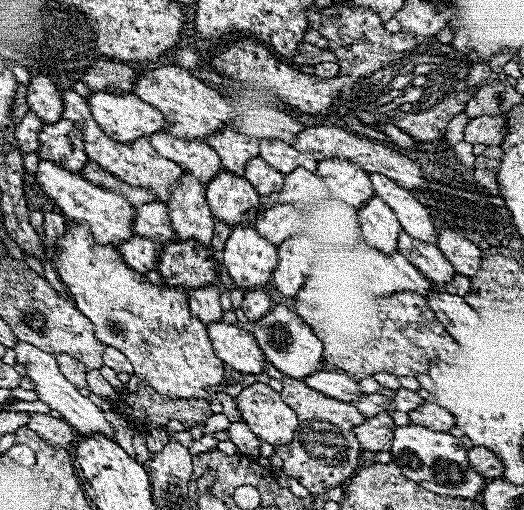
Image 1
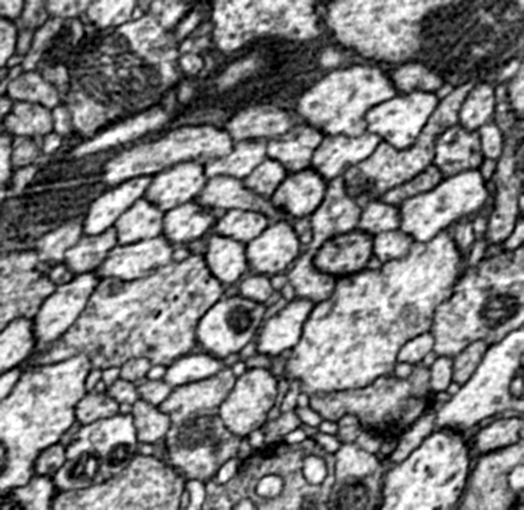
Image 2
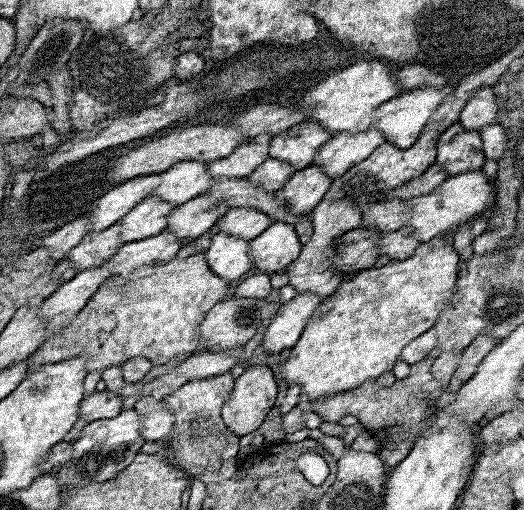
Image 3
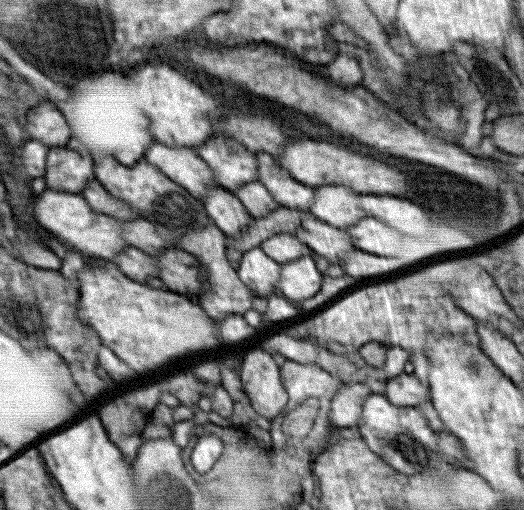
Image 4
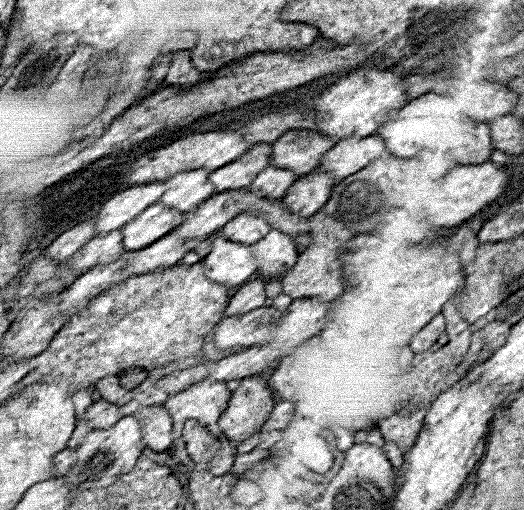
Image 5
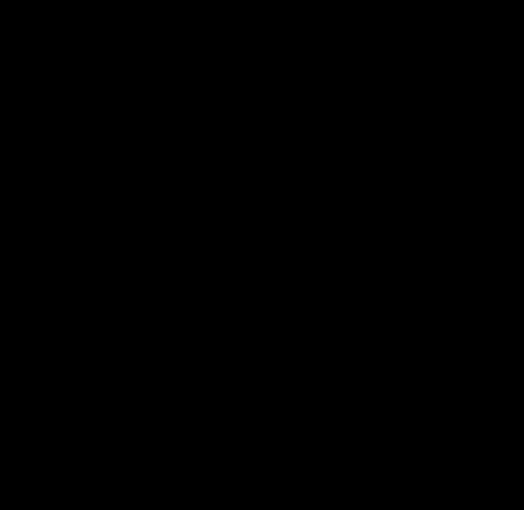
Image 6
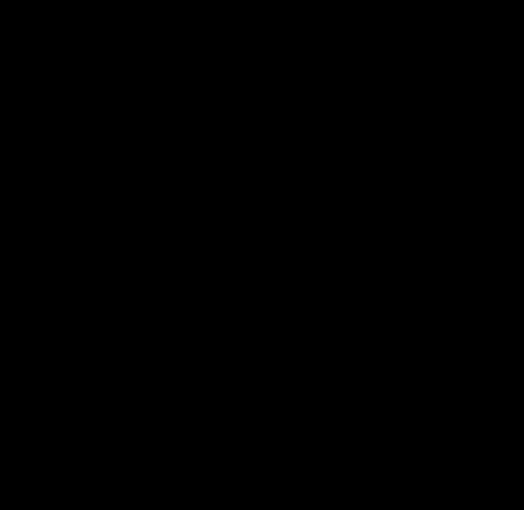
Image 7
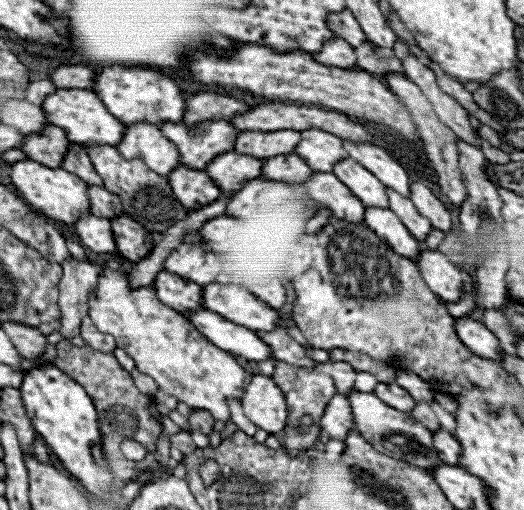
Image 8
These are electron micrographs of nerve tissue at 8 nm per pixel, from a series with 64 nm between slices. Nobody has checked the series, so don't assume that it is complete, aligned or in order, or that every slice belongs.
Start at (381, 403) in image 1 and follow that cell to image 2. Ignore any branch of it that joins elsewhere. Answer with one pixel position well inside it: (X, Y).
(156, 391)

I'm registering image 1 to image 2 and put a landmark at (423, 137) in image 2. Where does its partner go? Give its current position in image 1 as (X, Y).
(95, 131)

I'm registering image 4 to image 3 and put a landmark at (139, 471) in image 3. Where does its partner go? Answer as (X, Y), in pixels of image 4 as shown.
(363, 459)

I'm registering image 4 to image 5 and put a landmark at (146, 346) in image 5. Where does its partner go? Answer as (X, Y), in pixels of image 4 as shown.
(361, 322)

